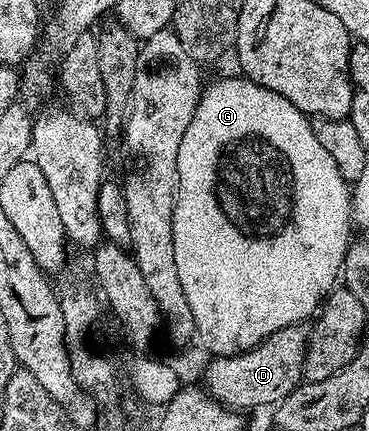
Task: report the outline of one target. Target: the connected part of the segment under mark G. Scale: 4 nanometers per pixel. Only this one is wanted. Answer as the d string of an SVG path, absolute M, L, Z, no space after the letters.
M244 75L236 76L221 77L218 81L211 82L210 85L208 82L202 88L201 98L195 107L195 115L191 115L191 123L187 123L187 132L183 134L183 143L179 143L179 151L181 152L179 168L181 174L177 180L177 198L173 208L173 242L175 243L175 267L179 270L179 283L183 283L183 295L187 295L187 307L191 307L191 315L195 319L196 336L199 338L199 341L201 337L202 343L210 349L210 354L218 357L234 357L237 353L255 348L263 339L275 335L275 331L279 331L283 327L291 327L292 325L308 322L318 312L319 306L326 294L338 284L339 278L343 273L345 253L351 244L351 236L349 237L349 229L351 230L351 185L350 182L343 179L343 175L339 175L339 167L335 167L335 159L331 159L331 155L327 155L327 150L319 144L319 139L315 139L315 131L313 130L310 118L306 114L301 113L299 107L295 107L287 99L283 99L283 95L275 95L275 91L250 81Z

